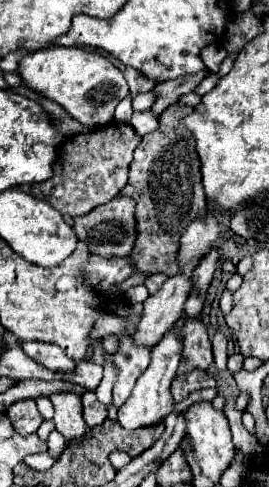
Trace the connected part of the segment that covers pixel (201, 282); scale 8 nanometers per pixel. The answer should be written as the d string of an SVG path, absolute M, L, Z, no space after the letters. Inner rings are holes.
M211 251L205 259L201 259L201 263L197 265L195 269L195 275L191 279L193 287L197 287L199 291L207 291L211 279L213 279L213 273L215 273L215 267L217 267L217 251Z

